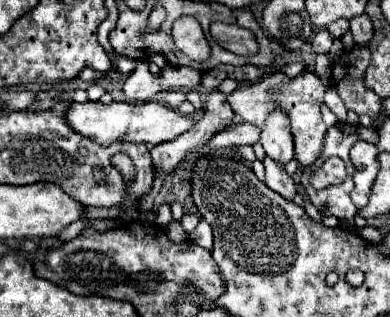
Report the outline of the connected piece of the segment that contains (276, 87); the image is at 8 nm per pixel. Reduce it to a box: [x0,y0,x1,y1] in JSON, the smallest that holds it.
[227,70,327,166]

